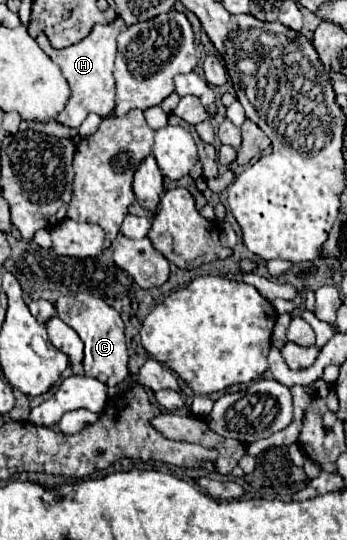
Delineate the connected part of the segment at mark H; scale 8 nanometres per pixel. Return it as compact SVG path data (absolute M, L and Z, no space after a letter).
M115 19L107 25L95 25L93 31L79 43L67 47L67 49L53 49L45 35L37 37L39 47L51 57L53 63L57 63L63 71L63 77L71 85L71 99L63 113L57 115L57 121L67 127L79 127L83 119L89 113L97 113L99 117L107 117L115 109L115 79L113 79L113 61L117 51L117 35L125 31L127 25L123 19Z

